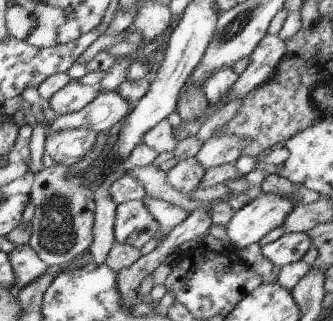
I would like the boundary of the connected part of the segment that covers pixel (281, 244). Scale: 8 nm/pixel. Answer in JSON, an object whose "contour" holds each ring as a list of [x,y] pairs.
{"contour":[[[306,232],[283,233],[277,240],[259,246],[259,252],[271,264],[281,267],[301,259],[309,246],[311,242]]]}

